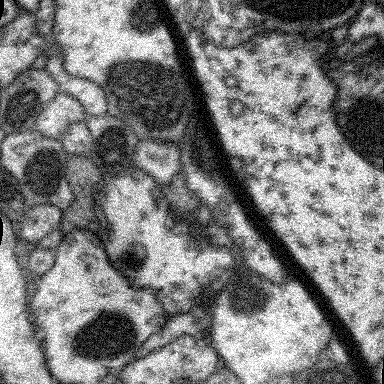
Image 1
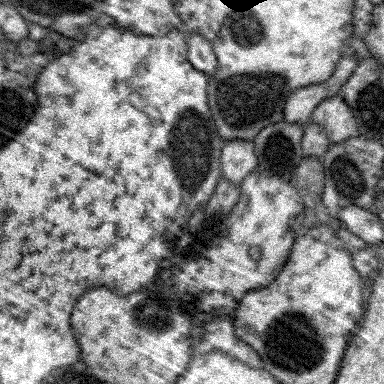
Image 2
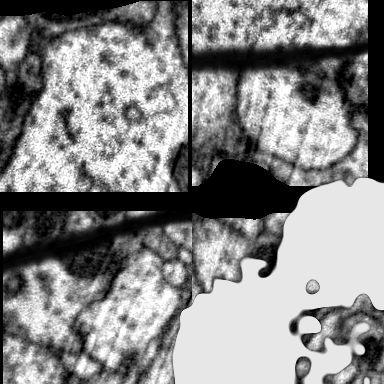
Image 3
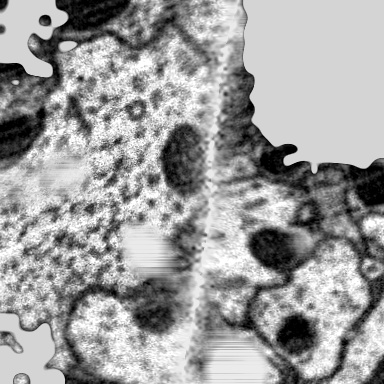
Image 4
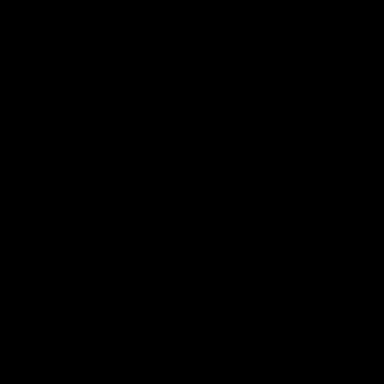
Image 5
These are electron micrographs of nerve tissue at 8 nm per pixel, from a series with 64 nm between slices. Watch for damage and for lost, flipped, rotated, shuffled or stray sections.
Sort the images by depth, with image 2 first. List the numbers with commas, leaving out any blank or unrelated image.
2, 1, 4, 3

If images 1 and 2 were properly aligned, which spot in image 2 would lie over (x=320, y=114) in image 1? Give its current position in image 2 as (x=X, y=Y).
(x=47, y=106)

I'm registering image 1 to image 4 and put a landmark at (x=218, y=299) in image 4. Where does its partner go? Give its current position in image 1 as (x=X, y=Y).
(x=183, y=302)

